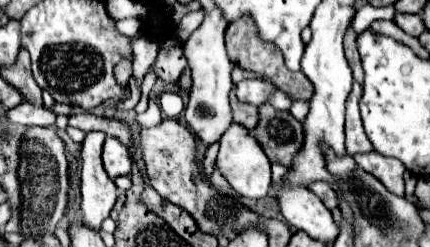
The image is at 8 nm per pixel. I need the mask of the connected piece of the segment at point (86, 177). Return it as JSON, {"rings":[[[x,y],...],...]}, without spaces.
{"rings":[[[93,131],[85,135],[81,145],[81,223],[95,231],[101,229],[101,221],[109,217],[109,211],[117,201],[117,187],[105,173],[101,161],[103,141],[105,133]]]}

